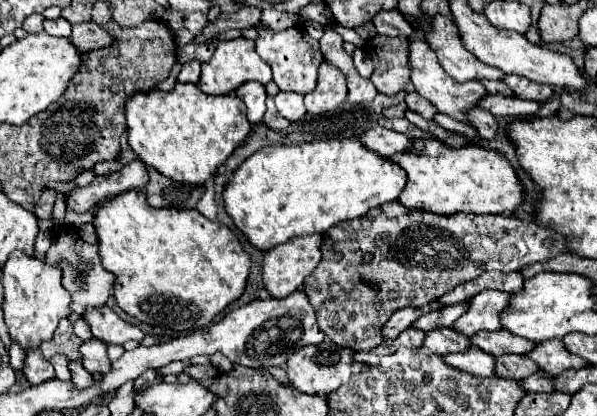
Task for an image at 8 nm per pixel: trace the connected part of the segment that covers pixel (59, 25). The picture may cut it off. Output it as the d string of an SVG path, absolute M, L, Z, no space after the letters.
M56 18L56 20L44 20L44 30L50 36L58 36L58 38L68 38L70 36L70 22L66 22L64 18Z

